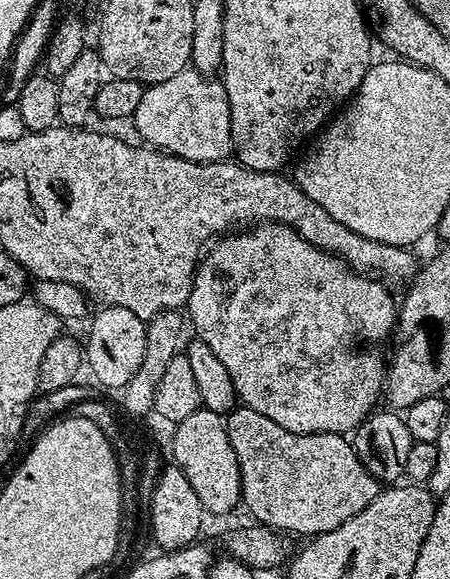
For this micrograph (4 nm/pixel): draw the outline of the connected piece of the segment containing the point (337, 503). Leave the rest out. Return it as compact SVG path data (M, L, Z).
M244 404L234 405L233 409L229 411L225 418L225 431L231 440L231 448L235 448L235 456L239 460L241 502L243 506L249 509L249 514L253 517L250 519L256 520L262 526L268 526L270 530L278 532L290 530L293 534L305 534L304 536L326 534L335 528L339 528L339 524L351 520L351 516L363 512L363 508L367 508L367 504L371 504L371 500L375 500L375 496L381 493L383 489L382 483L378 482L375 476L371 476L371 472L367 472L367 468L363 468L359 456L353 450L352 441L344 434L296 434L295 432L287 432L287 428L279 428L279 424L275 424L275 420L267 420L267 416L255 412L255 408Z

